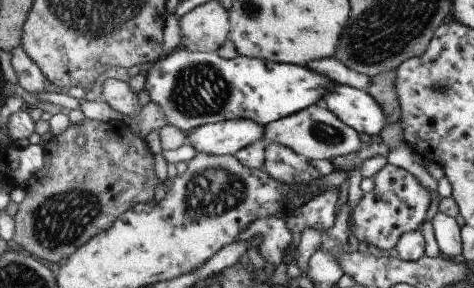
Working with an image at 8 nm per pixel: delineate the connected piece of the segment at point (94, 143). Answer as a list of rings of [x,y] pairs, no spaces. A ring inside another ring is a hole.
[[[85,118],[82,124],[69,124],[65,131],[53,136],[43,145],[43,171],[35,175],[27,185],[35,185],[35,197],[29,187],[25,207],[29,203],[29,231],[17,231],[17,243],[21,243],[29,253],[39,259],[61,263],[75,253],[79,246],[85,246],[91,238],[111,227],[111,224],[125,210],[139,202],[153,200],[153,189],[158,183],[153,170],[153,154],[147,148],[145,140],[135,135],[121,119],[102,122]]]

